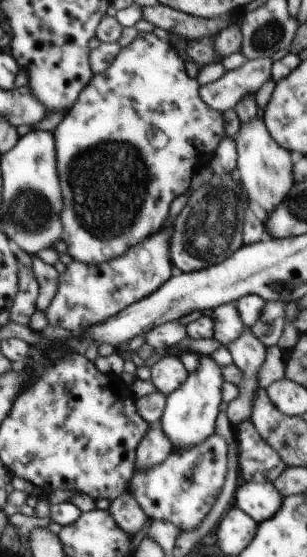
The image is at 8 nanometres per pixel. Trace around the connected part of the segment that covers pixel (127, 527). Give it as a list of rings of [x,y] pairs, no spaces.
[[[127,491],[111,502],[108,513],[114,524],[129,537],[141,531],[148,521],[138,502]]]

